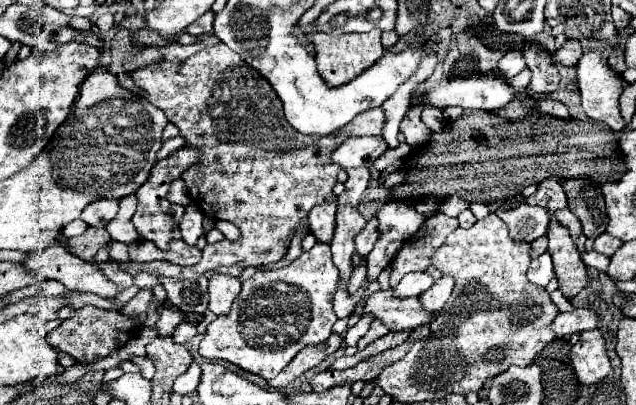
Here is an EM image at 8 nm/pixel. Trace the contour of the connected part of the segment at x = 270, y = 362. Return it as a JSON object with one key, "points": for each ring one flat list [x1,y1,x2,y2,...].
{"points":[[315,243,311,251,303,253,289,267,255,273,243,283,231,313,209,323,197,353,203,359,229,361,267,381,273,379,303,347,319,345,331,335,331,327,337,321,333,311,337,279,339,271,333,265,327,243]]}

